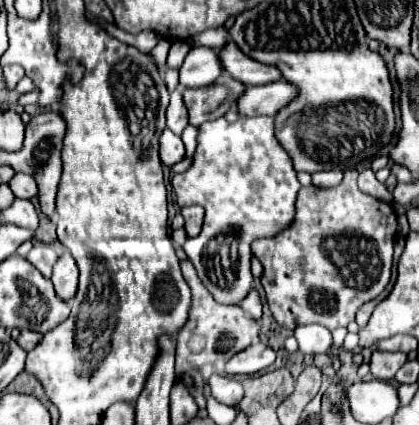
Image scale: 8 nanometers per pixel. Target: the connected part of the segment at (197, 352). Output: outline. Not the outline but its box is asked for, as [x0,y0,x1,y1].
[175,259,261,373]

